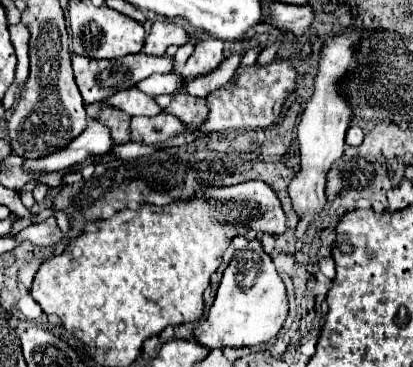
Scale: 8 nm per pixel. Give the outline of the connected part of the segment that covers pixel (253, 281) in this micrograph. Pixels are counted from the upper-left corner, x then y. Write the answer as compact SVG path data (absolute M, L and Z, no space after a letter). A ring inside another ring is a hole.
M258 239L236 251L224 271L216 299L208 317L194 329L194 339L206 349L216 347L254 347L270 341L288 315L288 299L282 279L276 273L272 259L262 251Z

